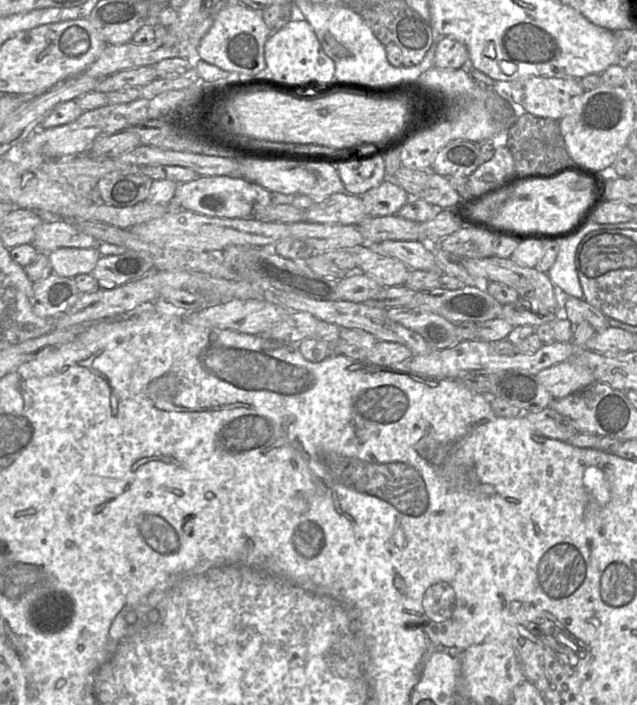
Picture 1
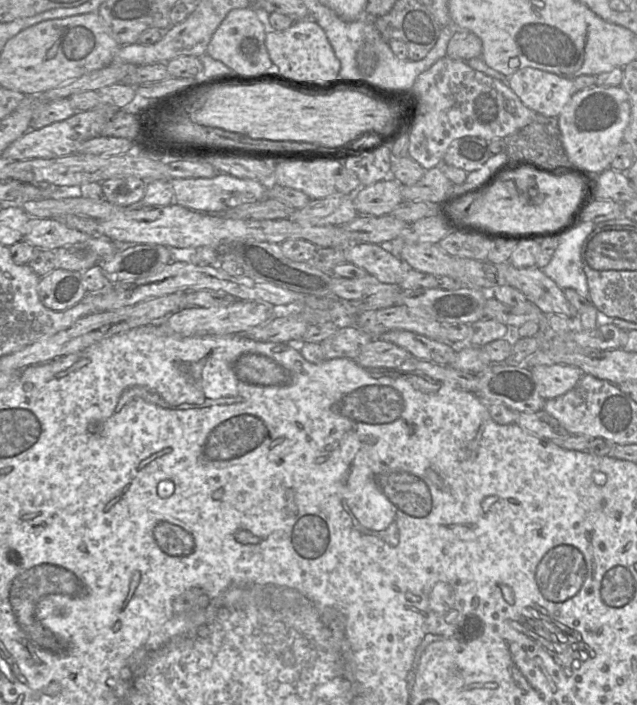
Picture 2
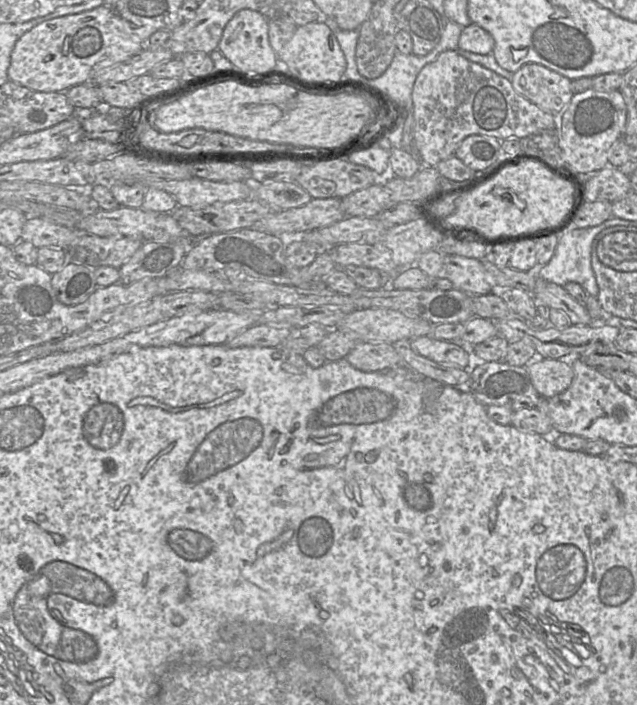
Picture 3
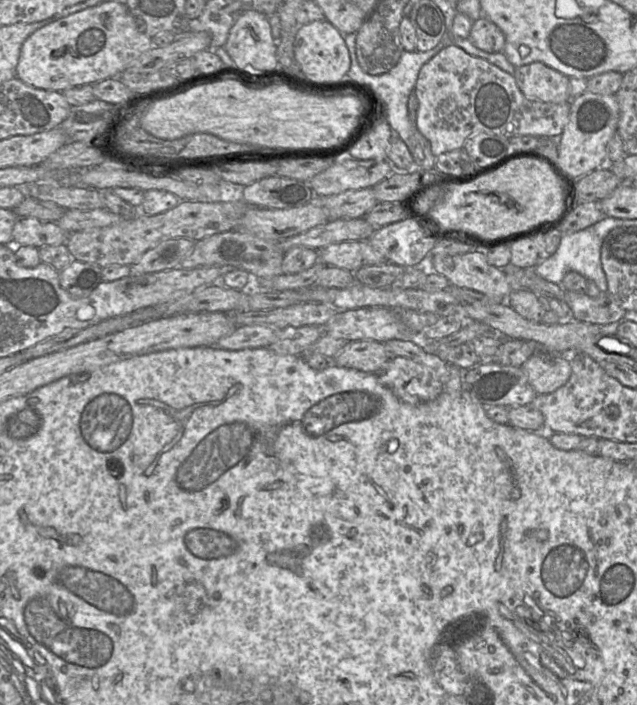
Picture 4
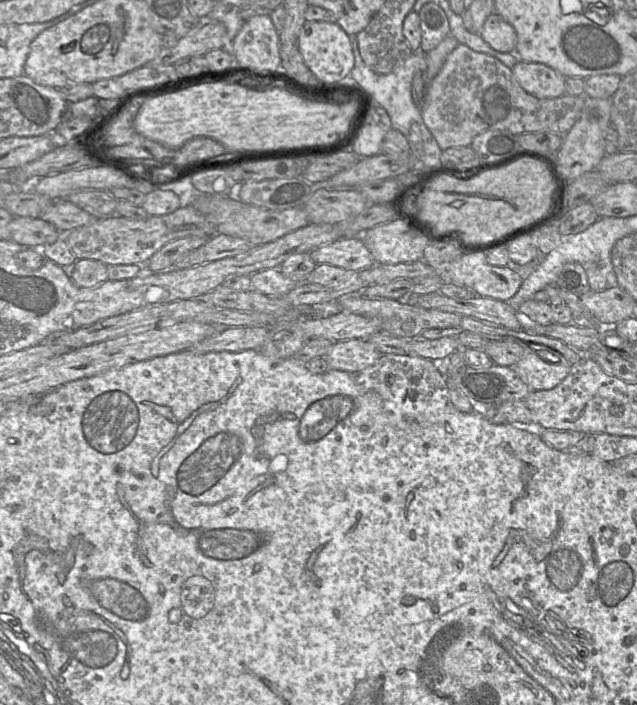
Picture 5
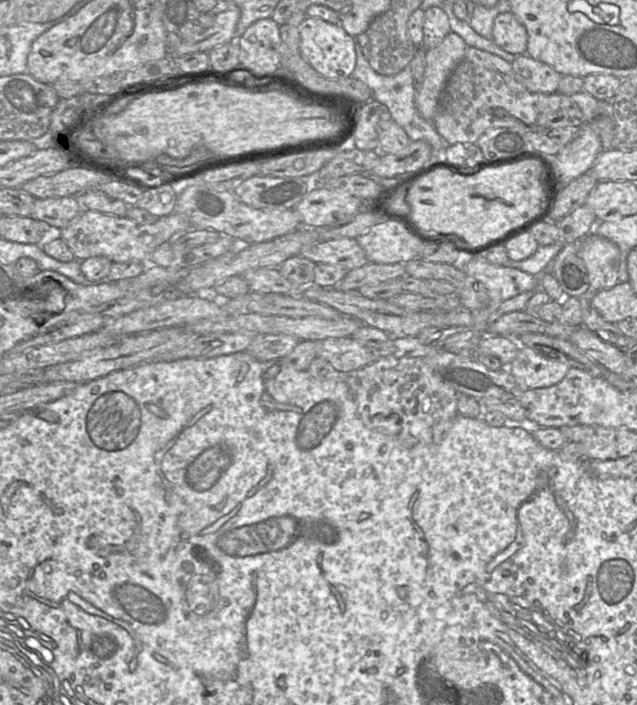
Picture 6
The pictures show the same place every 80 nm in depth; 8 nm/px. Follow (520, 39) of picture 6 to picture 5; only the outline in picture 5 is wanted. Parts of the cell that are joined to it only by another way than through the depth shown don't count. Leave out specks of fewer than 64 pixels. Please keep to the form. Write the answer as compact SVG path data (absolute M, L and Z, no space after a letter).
M495 12L486 19L480 36L498 52L511 53L515 51L517 34L514 27Z

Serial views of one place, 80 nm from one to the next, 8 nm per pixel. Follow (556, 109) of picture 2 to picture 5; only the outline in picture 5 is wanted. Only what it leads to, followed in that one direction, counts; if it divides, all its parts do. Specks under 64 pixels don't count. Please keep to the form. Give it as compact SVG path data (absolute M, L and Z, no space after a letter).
M518 60L512 72L519 85L535 97L557 98L566 94L566 77L547 65Z

